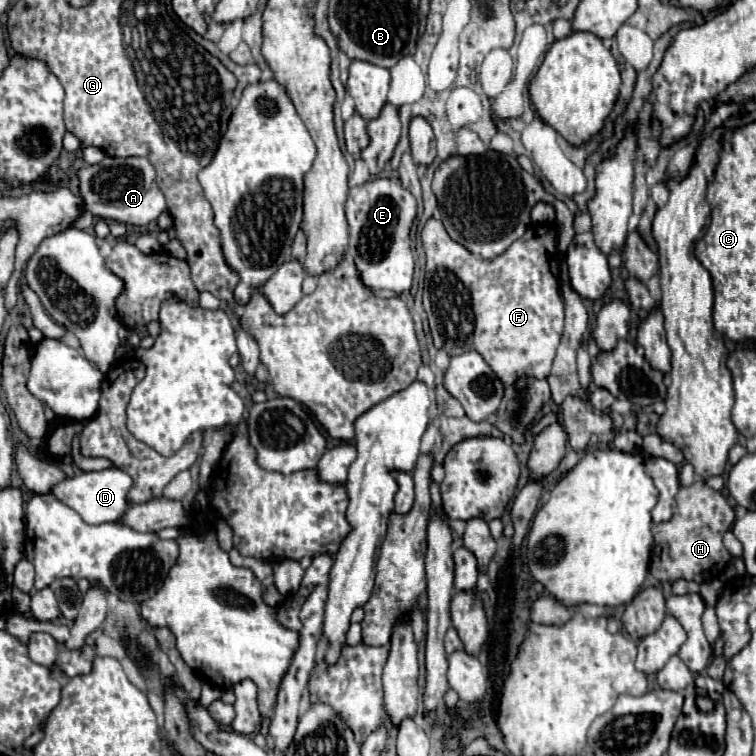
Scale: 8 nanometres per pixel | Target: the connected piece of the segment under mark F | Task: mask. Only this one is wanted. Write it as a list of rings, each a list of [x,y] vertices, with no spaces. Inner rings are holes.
[[[435,218],[425,222],[421,240],[427,254],[423,308],[429,318],[435,346],[447,350],[449,356],[477,350],[505,386],[513,386],[525,376],[547,378],[565,326],[565,304],[561,304],[559,260],[555,250],[555,224],[529,224],[527,232],[495,260],[481,260],[481,256],[473,256],[473,252],[457,244]]]

